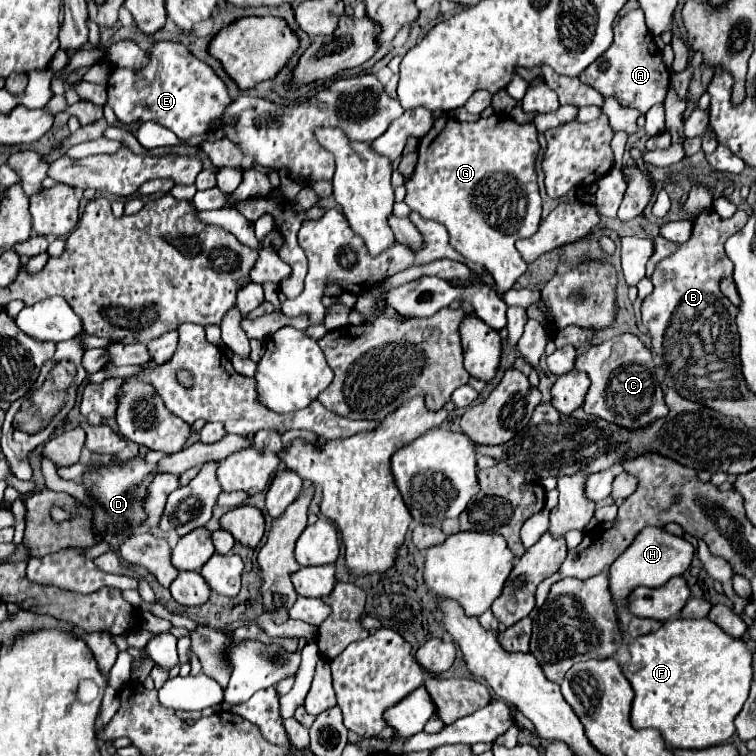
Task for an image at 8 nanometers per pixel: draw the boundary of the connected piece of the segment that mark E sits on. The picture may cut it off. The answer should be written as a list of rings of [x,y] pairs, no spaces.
[[[155,42],[147,48],[147,54],[149,62],[141,70],[115,70],[107,82],[107,104],[113,108],[117,120],[121,124],[153,120],[173,130],[179,140],[207,134],[211,122],[221,118],[231,102],[223,80],[179,42]]]

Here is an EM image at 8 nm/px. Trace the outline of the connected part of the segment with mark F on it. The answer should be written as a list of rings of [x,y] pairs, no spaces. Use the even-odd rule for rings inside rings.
[[[671,618],[657,632],[639,636],[631,644],[631,660],[623,666],[625,678],[631,682],[635,700],[631,710],[633,728],[657,728],[663,732],[671,748],[703,750],[727,742],[735,734],[735,716],[741,712],[753,678],[751,650],[741,638],[725,634],[709,618],[683,620]]]

